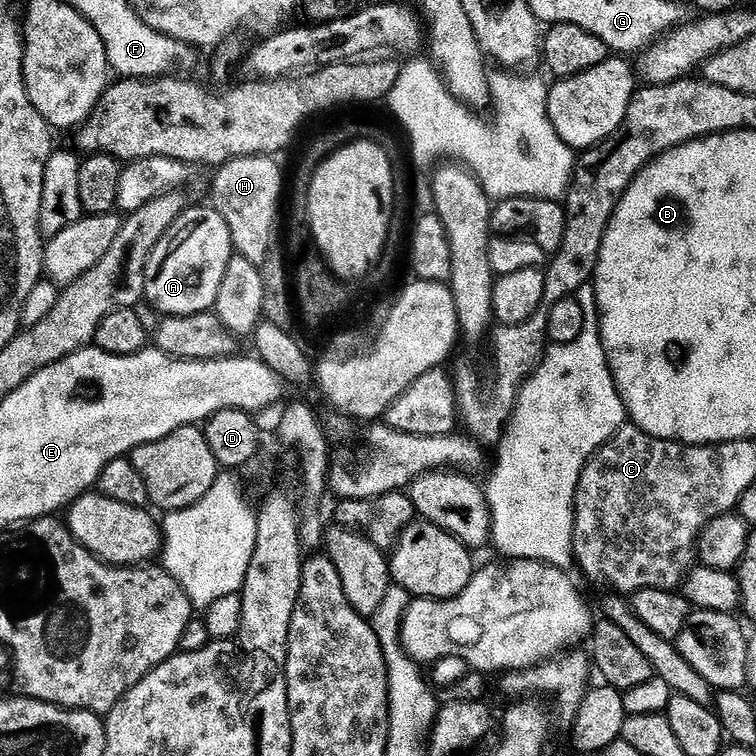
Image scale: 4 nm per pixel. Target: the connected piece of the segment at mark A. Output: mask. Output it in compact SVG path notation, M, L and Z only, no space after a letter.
M188 208L166 230L166 234L154 246L146 262L144 295L157 313L164 316L189 316L215 309L218 286L222 286L222 274L234 255L232 235L216 209Z

